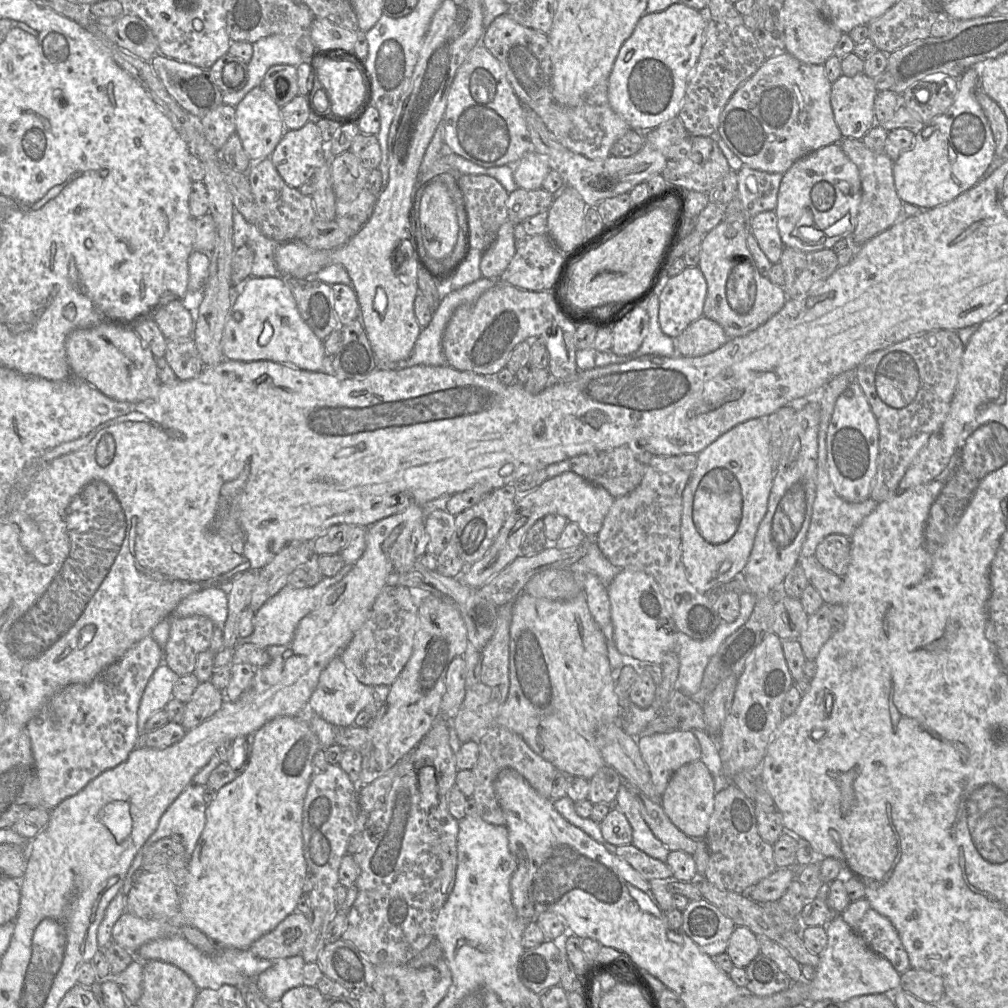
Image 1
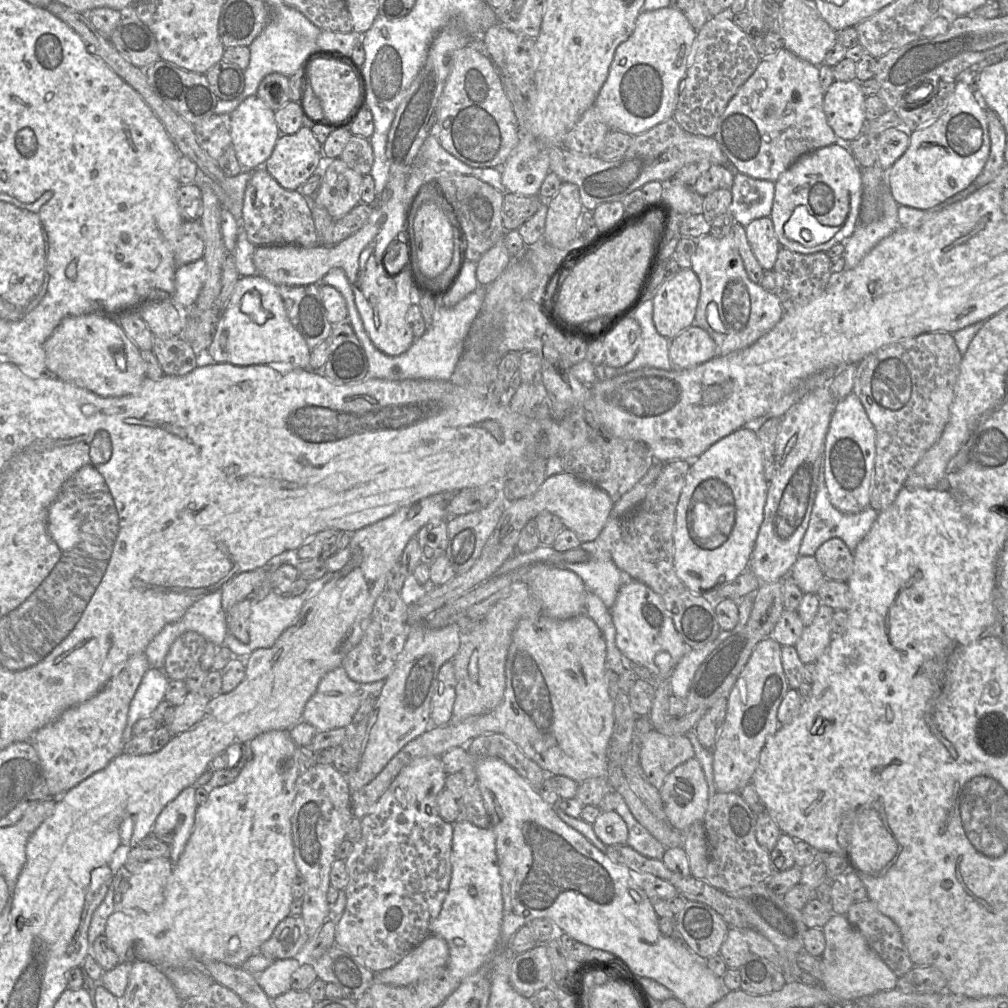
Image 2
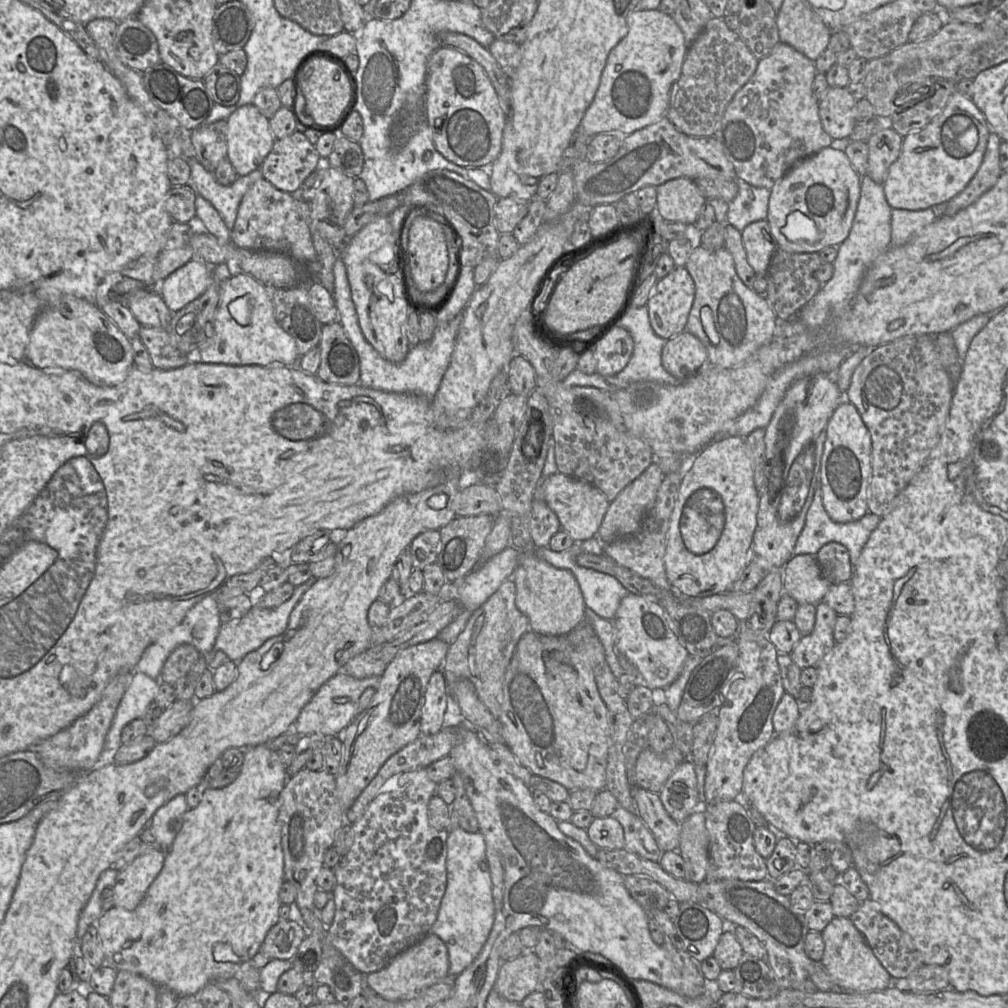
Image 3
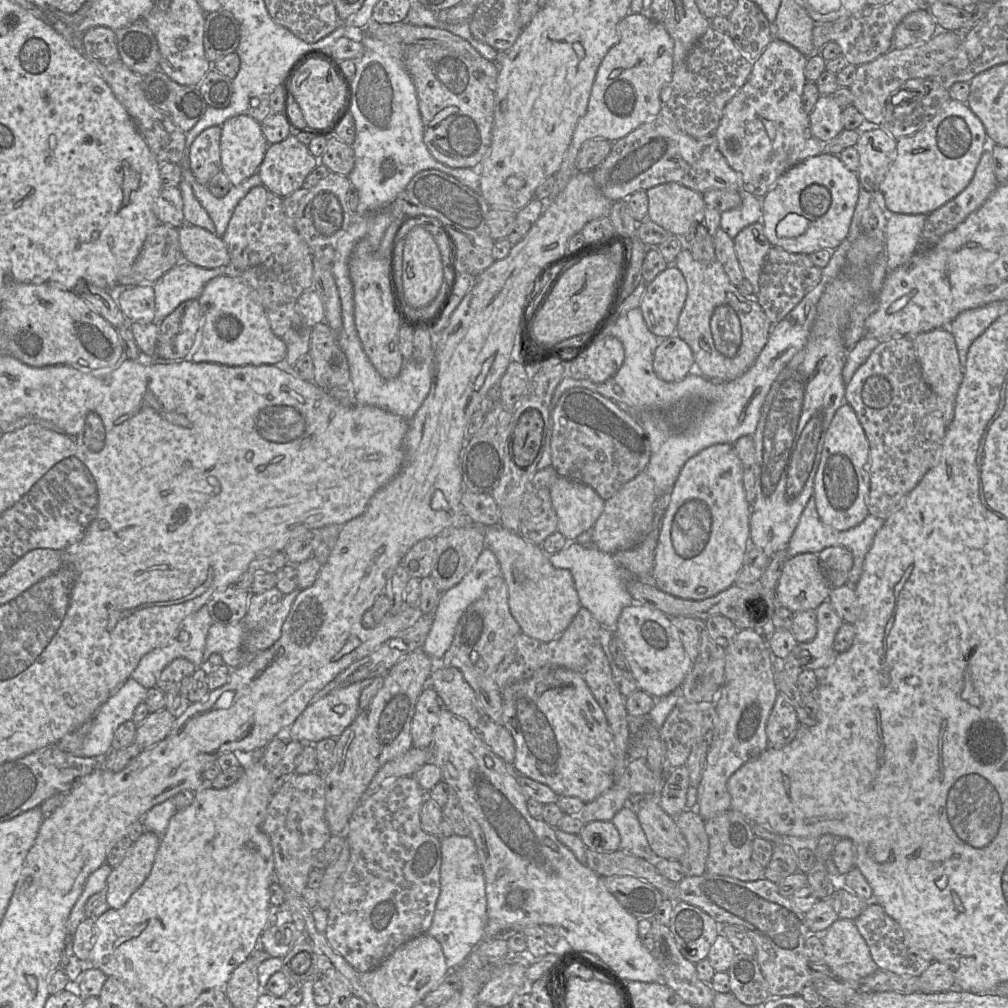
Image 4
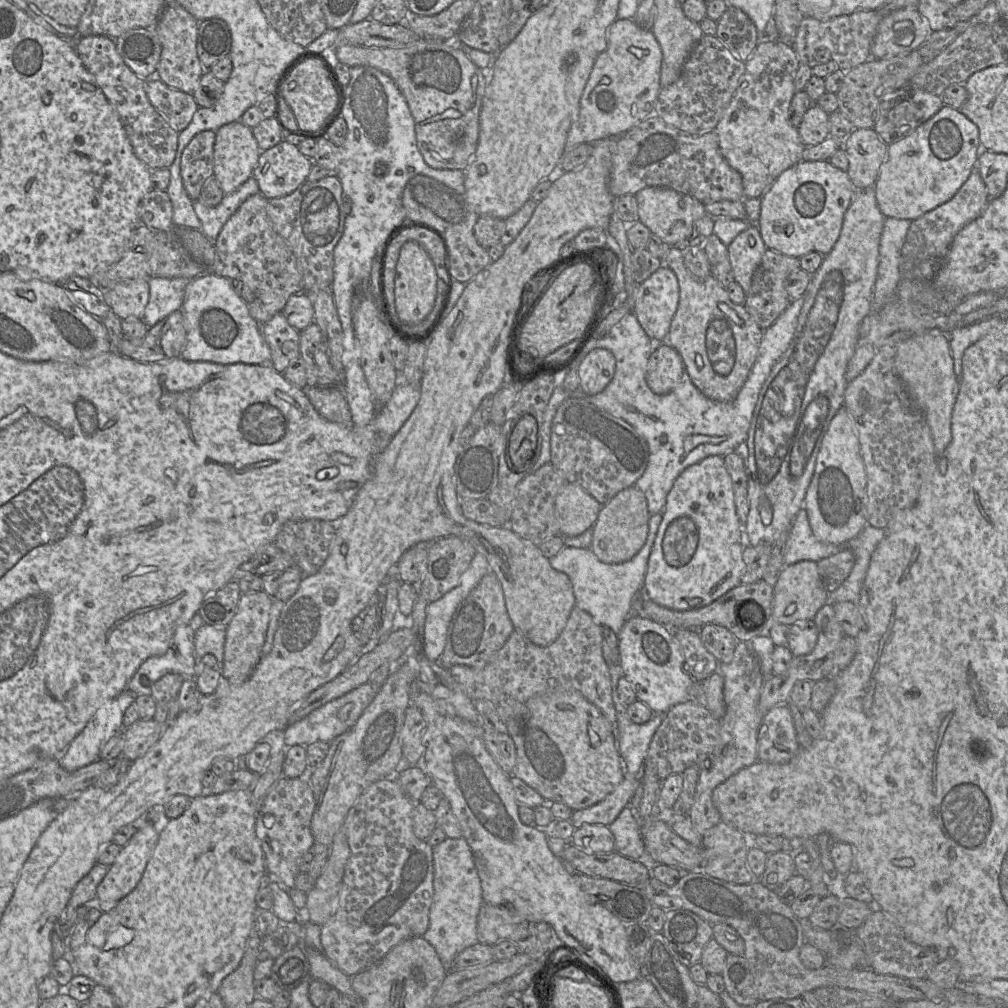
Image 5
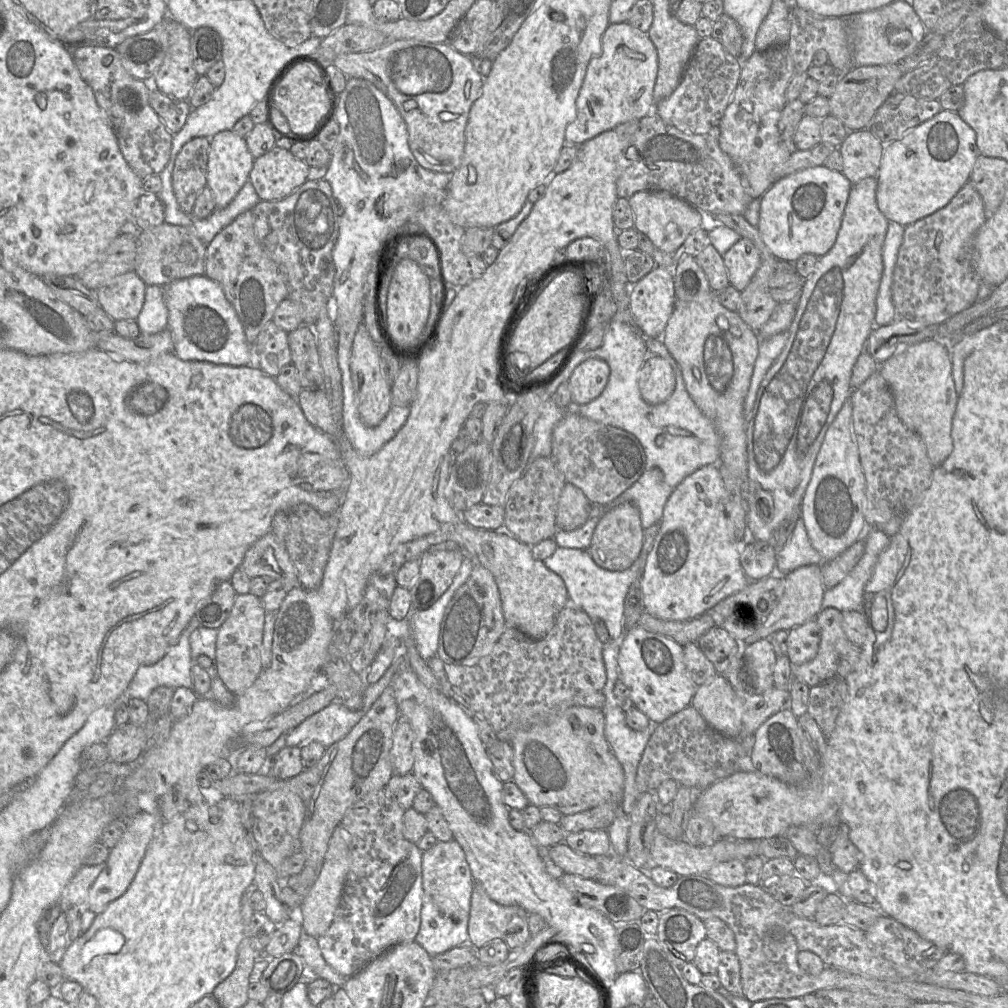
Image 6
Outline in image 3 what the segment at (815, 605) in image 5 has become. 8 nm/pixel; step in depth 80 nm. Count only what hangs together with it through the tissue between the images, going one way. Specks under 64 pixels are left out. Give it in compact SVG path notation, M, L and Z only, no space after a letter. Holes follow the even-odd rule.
M793 555L783 567L783 593L791 596L799 605L817 605L823 601L829 585L831 584L824 577L816 555Z

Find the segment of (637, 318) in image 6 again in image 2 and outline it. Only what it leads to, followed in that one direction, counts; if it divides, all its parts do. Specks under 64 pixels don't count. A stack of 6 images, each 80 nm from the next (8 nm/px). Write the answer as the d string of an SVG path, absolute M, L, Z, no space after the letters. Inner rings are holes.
M681 269L672 277L667 277L651 295L653 301L653 321L658 333L672 340L693 325L699 302L701 284L692 269Z

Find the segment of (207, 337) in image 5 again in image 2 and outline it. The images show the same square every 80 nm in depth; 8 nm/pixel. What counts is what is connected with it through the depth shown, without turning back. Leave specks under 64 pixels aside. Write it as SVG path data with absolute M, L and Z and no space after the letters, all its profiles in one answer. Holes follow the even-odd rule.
M241 276L219 317L212 342L207 350L208 359L214 363L229 363L238 366L255 364L287 363L293 368L309 369L311 349L303 336L291 324L279 288L266 278Z

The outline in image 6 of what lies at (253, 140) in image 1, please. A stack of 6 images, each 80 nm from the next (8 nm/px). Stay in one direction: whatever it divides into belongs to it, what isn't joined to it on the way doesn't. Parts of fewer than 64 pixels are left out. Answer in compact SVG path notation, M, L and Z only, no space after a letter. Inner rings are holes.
M224 130L210 139L208 152L207 186L212 190L216 209L225 208L248 181L255 159L250 153L246 139L232 130Z

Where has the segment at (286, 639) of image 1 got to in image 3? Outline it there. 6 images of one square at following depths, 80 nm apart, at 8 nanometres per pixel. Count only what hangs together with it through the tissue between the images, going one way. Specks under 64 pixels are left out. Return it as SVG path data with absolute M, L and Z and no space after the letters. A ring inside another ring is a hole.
M311 579L307 583L295 587L291 597L276 608L261 608L254 604L244 617L222 623L214 650L221 650L231 661L239 662L248 653L260 648L266 641L282 634L287 629L290 613L314 581Z

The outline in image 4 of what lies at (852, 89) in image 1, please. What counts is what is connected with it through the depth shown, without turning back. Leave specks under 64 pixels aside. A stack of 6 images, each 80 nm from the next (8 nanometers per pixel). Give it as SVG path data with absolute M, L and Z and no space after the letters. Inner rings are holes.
M831 95L820 96L809 114L811 134L824 142L835 138L843 131L842 107Z

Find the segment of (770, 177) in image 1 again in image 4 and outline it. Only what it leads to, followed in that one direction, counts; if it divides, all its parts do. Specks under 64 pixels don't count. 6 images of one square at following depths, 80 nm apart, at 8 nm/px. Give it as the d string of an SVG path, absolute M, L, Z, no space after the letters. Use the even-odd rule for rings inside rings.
M740 190L742 202L739 207L721 213L720 228L734 239L747 226L760 222L763 215L762 199Z

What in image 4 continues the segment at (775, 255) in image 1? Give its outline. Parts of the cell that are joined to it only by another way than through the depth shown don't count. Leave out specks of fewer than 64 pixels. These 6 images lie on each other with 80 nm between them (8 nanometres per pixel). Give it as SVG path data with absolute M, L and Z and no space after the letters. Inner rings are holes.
M761 221L747 226L734 238L734 249L745 279L753 286L756 294L760 273L771 247Z

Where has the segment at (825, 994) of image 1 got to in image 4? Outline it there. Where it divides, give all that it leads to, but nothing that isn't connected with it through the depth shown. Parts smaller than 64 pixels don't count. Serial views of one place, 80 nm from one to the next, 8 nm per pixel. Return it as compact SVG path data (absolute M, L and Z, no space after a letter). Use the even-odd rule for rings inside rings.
M836 920L823 934L823 962L834 976L848 984L857 984L879 968L854 921Z

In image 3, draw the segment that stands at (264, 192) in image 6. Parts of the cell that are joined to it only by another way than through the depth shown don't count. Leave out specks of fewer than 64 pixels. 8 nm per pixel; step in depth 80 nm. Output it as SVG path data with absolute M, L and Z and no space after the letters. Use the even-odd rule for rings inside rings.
M303 131L276 139L260 169L263 178L277 189L294 193L323 160Z

